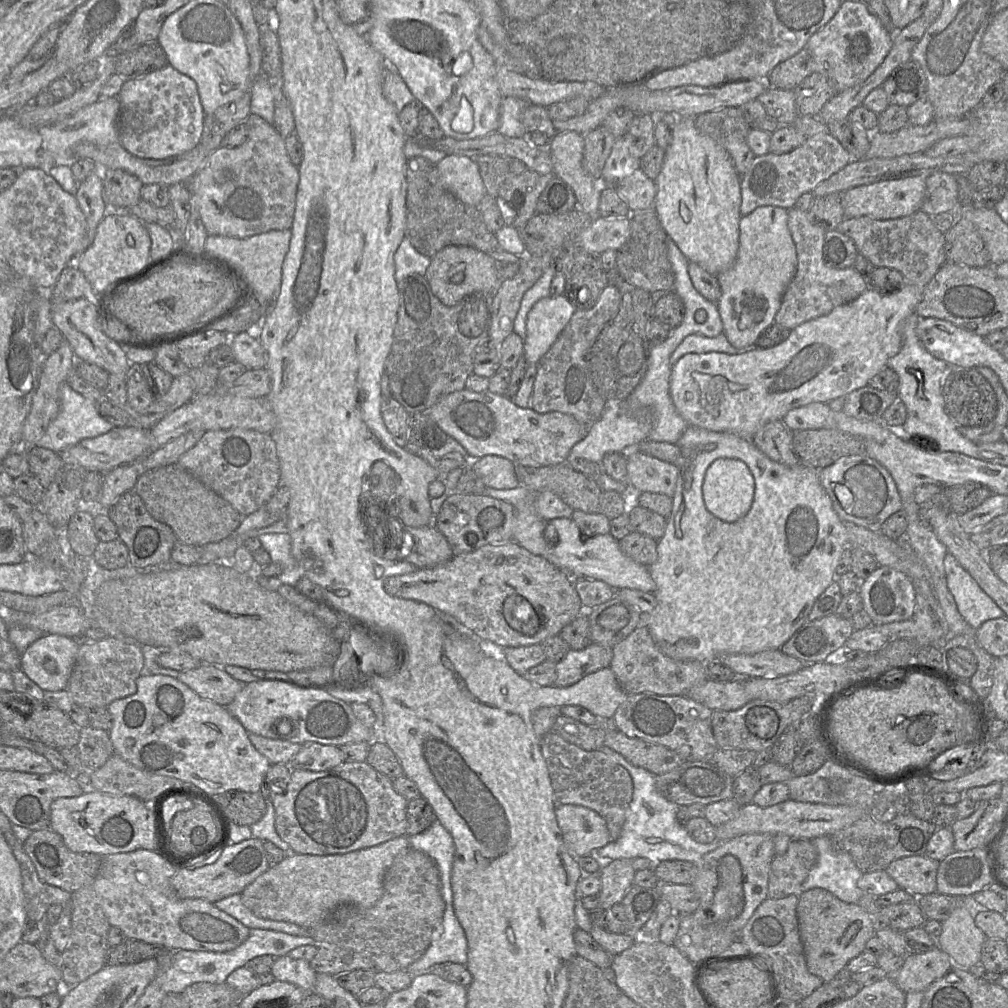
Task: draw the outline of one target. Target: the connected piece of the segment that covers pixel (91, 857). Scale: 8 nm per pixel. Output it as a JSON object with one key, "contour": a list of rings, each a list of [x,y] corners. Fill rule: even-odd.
{"contour":[[[50,827],[33,831],[23,843],[23,848],[33,862],[38,877],[42,882],[61,888],[69,893],[92,885],[102,862],[102,856],[98,854],[71,851],[65,845],[62,837]]]}

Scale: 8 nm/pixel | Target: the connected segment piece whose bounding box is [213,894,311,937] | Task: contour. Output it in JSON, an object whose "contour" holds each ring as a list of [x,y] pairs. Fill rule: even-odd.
{"contour":[[[240,894],[230,895],[213,903],[218,909],[234,917],[249,929],[272,930],[294,936],[311,937],[310,931],[296,924],[257,917],[241,900]]]}

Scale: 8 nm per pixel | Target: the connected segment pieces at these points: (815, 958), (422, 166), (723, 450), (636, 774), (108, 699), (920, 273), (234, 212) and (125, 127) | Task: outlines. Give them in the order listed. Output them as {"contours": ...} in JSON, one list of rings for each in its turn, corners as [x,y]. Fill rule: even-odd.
{"contours":[[[[821,888],[800,893],[796,908],[799,934],[809,972],[824,982],[864,951],[867,941],[875,935],[876,919],[856,903],[846,903]]],[[[421,156],[407,159],[406,181],[407,219],[404,237],[420,254],[432,258],[446,246],[462,245],[482,251],[496,261],[521,263],[523,256],[510,253],[500,246],[477,207],[463,203],[444,187],[436,164]]],[[[688,425],[676,445],[680,456],[677,460],[679,476],[676,482],[673,506],[666,519],[665,533],[657,541],[657,560],[649,566],[650,574],[656,584],[653,592],[657,599],[657,606],[648,614],[642,614],[642,624],[645,625],[656,645],[668,657],[675,660],[697,660],[710,662],[717,660],[721,654],[756,654],[765,650],[780,649],[791,636],[808,620],[808,615],[825,589],[836,579],[835,569],[844,548],[849,545],[849,537],[842,520],[839,518],[830,497],[822,487],[819,479],[819,469],[800,463],[796,466],[787,466],[767,457],[751,439],[743,438],[731,432],[711,431],[704,428]],[[720,458],[735,458],[743,461],[750,469],[754,481],[755,492],[749,512],[735,522],[723,521],[710,513],[704,503],[702,486],[705,473],[712,462]]],[[[603,745],[600,749],[601,752],[603,752],[604,754],[606,754],[610,759],[612,759],[614,762],[617,762],[618,764],[620,764],[622,767],[624,767],[630,774],[632,781],[633,781],[633,795],[632,795],[632,800],[630,802],[629,808],[627,810],[627,817],[625,819],[625,822],[623,824],[622,830],[620,832],[619,837],[617,838],[617,840],[615,841],[610,841],[608,844],[606,844],[604,847],[598,849],[598,851],[595,853],[596,854],[596,859],[598,860],[601,869],[606,867],[607,865],[609,865],[612,861],[614,860],[618,860],[618,859],[634,859],[634,858],[647,858],[649,859],[653,864],[659,864],[662,861],[667,861],[667,860],[682,860],[682,861],[689,861],[692,863],[697,863],[697,861],[699,859],[701,859],[705,854],[713,851],[714,849],[717,848],[718,843],[719,842],[724,842],[724,841],[714,841],[712,843],[699,843],[697,841],[695,841],[687,832],[687,830],[685,829],[685,826],[681,825],[678,822],[677,819],[677,812],[678,812],[678,808],[679,806],[671,801],[669,801],[668,799],[666,799],[663,795],[660,794],[660,792],[658,791],[657,787],[656,787],[656,781],[655,781],[655,775],[653,775],[651,772],[649,772],[648,770],[642,768],[642,767],[637,767],[632,765],[631,763],[629,763],[621,754],[617,753],[616,751],[614,751],[613,749]]],[[[108,636],[98,641],[80,641],[78,653],[67,684],[74,704],[107,707],[117,699],[133,695],[144,665],[144,648]]],[[[921,209],[896,219],[845,218],[836,230],[851,238],[858,254],[867,258],[875,267],[895,269],[910,284],[925,287],[946,263],[944,234],[935,228],[931,216]]],[[[250,114],[245,122],[246,141],[237,147],[221,145],[215,149],[186,184],[208,235],[243,239],[272,230],[290,229],[292,225],[299,172],[287,154],[285,138],[260,116]]],[[[171,65],[125,80],[117,98],[120,102],[119,143],[132,155],[163,160],[186,153],[200,142],[205,113],[196,83]]]]}

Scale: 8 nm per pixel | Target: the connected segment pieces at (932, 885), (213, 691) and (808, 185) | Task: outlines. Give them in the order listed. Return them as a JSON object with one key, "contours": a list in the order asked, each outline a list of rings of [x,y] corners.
{"contours":[[[[926,855],[903,857],[892,861],[885,869],[899,889],[911,892],[915,897],[936,893],[936,876],[940,861]]],[[[205,664],[200,665],[195,669],[190,669],[187,671],[182,671],[178,675],[177,679],[187,685],[190,689],[192,689],[195,693],[197,693],[200,697],[204,699],[208,699],[213,701],[219,705],[227,706],[238,692],[242,689],[242,687],[247,683],[242,683],[232,676],[230,676],[223,667]]],[[[819,133],[808,138],[801,146],[783,153],[756,156],[748,170],[740,177],[741,216],[761,206],[791,209],[799,197],[812,192],[820,183],[843,169],[853,158],[830,133]]]]}

